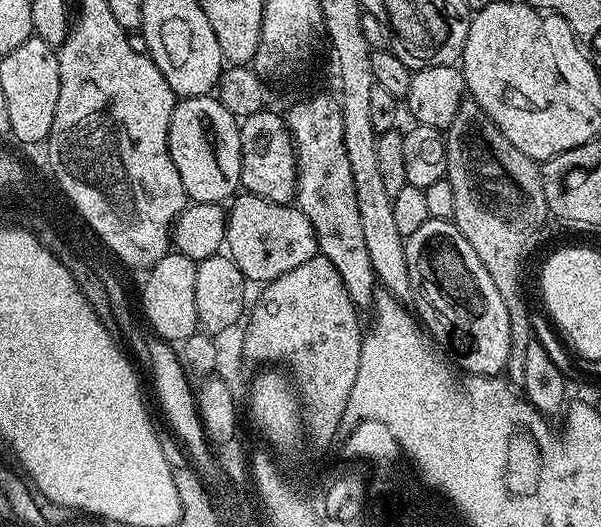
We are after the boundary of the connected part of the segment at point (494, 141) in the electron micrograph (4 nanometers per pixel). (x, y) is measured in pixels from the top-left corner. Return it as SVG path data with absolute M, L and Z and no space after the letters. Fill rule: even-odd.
M472 98L462 100L459 114L445 132L447 170L445 175L455 194L452 221L471 242L471 250L479 254L479 262L487 266L491 282L495 282L511 322L511 354L507 358L504 379L514 389L523 389L523 373L529 332L529 308L521 297L521 267L541 240L541 231L549 216L543 194L541 164L527 158L523 150L507 142L507 134L491 122L491 118Z

